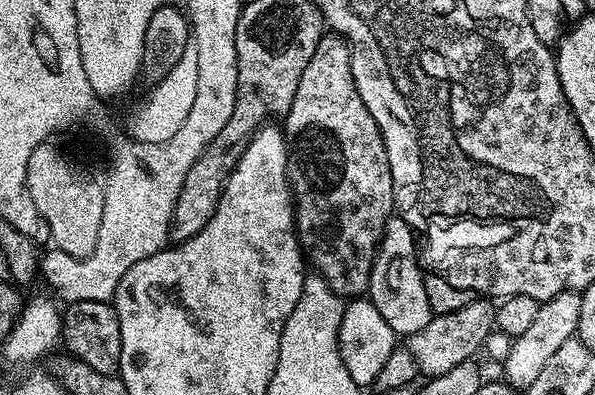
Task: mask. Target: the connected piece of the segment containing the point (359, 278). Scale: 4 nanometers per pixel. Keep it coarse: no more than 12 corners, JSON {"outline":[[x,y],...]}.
{"outline":[[321,35],[282,131],[300,247],[367,293],[394,212],[352,53]]}

